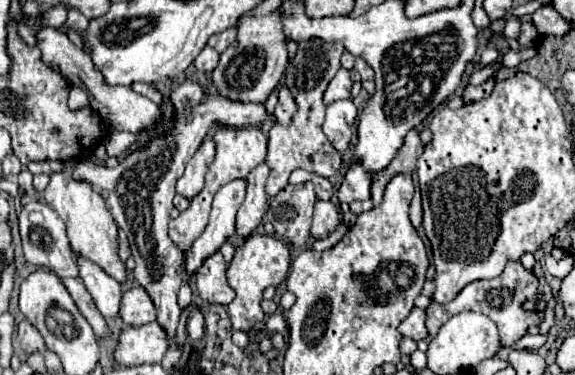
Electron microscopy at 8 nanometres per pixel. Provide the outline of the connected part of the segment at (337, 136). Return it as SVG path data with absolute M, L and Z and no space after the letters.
M346 99L346 101L334 101L332 105L326 107L326 121L324 121L324 135L330 139L330 143L344 153L350 147L352 141L352 125L348 123L346 115L354 115L354 121L358 117L356 105Z

